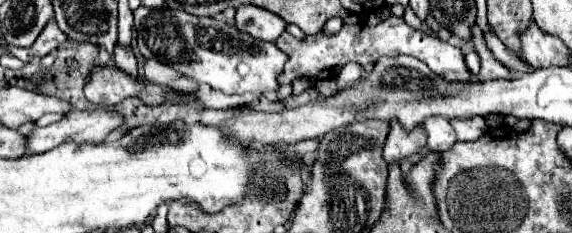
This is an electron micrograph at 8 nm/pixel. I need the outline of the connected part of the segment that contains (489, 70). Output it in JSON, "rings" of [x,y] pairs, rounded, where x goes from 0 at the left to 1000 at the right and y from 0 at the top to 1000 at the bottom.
{"rings":[[[830,107],[827,116],[827,202],[841,253],[841,305],[834,322],[837,348],[858,348],[858,339],[893,339],[893,313],[890,296],[883,296],[876,270],[865,262],[862,227],[848,202],[848,176],[844,176],[844,142],[837,142],[841,124]]]}

